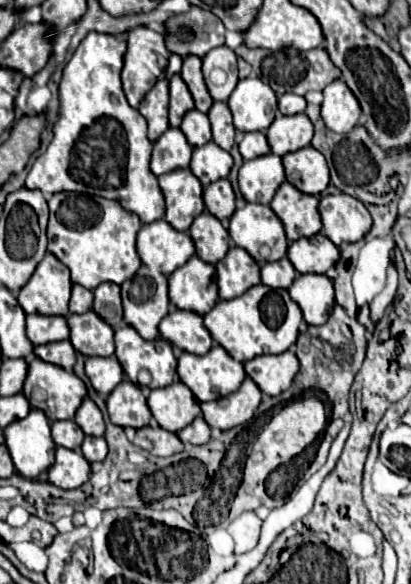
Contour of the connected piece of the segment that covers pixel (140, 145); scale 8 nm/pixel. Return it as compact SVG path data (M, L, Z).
M87 34L79 48L75 50L73 58L63 68L63 78L59 82L59 118L53 126L53 140L47 150L33 162L25 186L37 188L45 196L53 196L57 192L83 192L93 196L103 196L117 200L125 210L139 216L143 224L155 222L165 214L165 198L159 190L157 176L149 170L151 150L153 144L147 138L147 122L139 114L139 110L131 108L123 90L121 90L121 68L123 68L123 54L127 44L117 40L111 34Z

